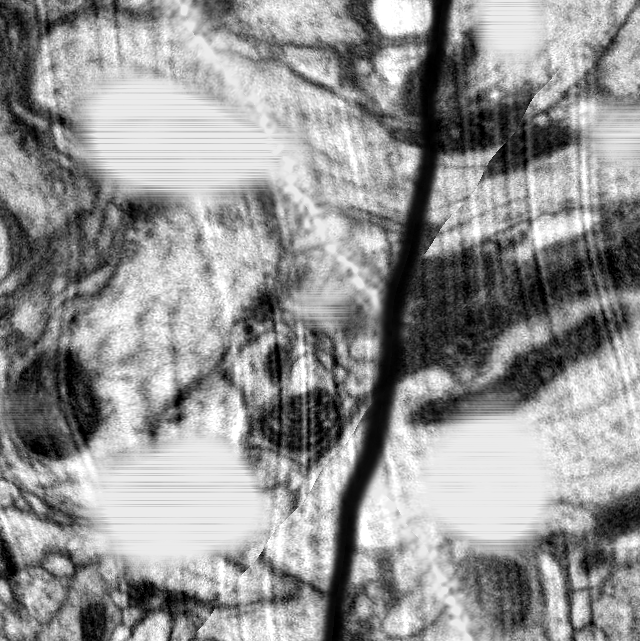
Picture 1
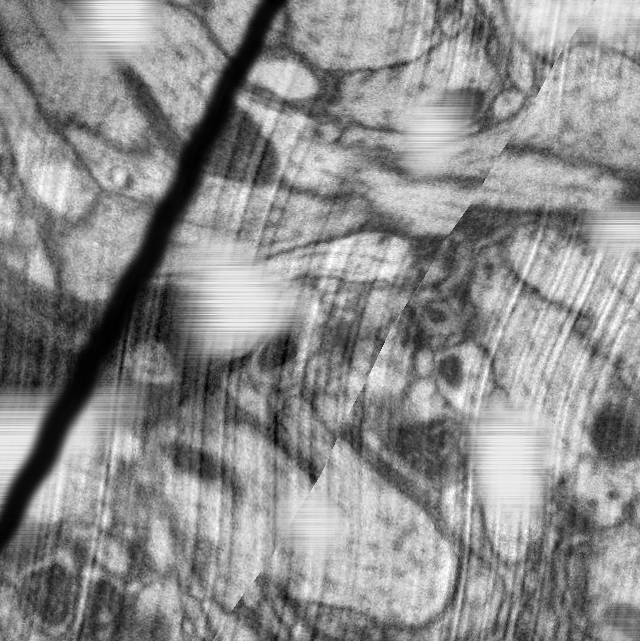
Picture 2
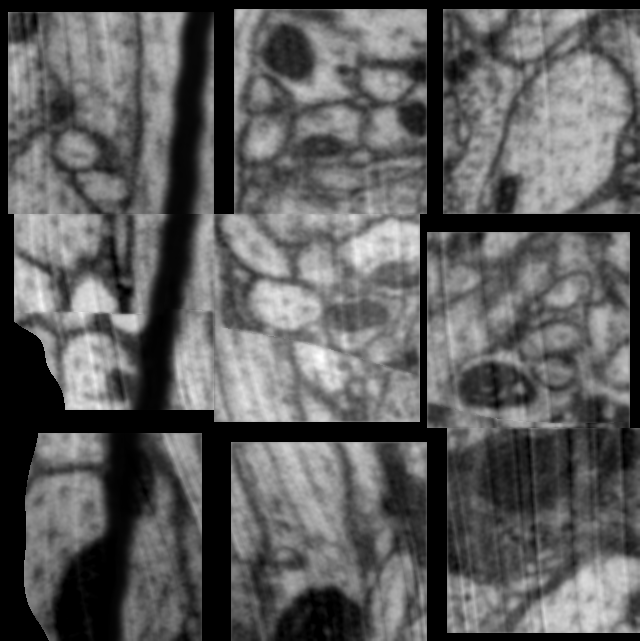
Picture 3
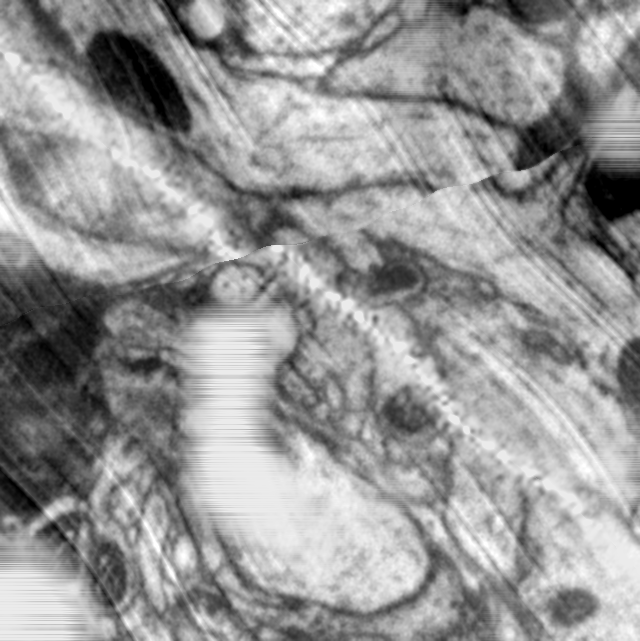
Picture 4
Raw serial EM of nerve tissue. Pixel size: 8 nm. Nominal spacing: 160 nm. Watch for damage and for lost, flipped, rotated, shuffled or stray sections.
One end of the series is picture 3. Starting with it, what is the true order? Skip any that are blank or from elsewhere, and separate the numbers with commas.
3, 4, 2, 1

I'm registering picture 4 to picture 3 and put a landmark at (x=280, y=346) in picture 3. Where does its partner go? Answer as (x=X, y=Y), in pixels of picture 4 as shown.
(x=163, y=260)

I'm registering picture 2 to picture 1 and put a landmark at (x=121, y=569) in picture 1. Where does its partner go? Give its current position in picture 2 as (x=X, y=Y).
(x=605, y=597)

